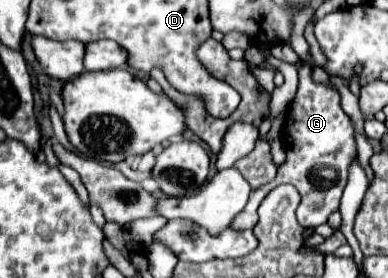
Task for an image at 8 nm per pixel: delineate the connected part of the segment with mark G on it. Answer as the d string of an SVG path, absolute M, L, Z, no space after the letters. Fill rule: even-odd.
M311 66L299 68L299 90L287 108L283 128L283 144L287 158L279 166L273 182L259 186L251 192L247 206L241 210L241 214L237 214L237 218L231 224L235 230L253 228L257 224L259 204L279 184L293 184L301 194L297 220L303 228L315 228L319 224L325 224L329 214L339 206L339 196L347 184L347 168L357 154L353 128L349 116L339 104L339 92L327 84L315 82L311 74Z

